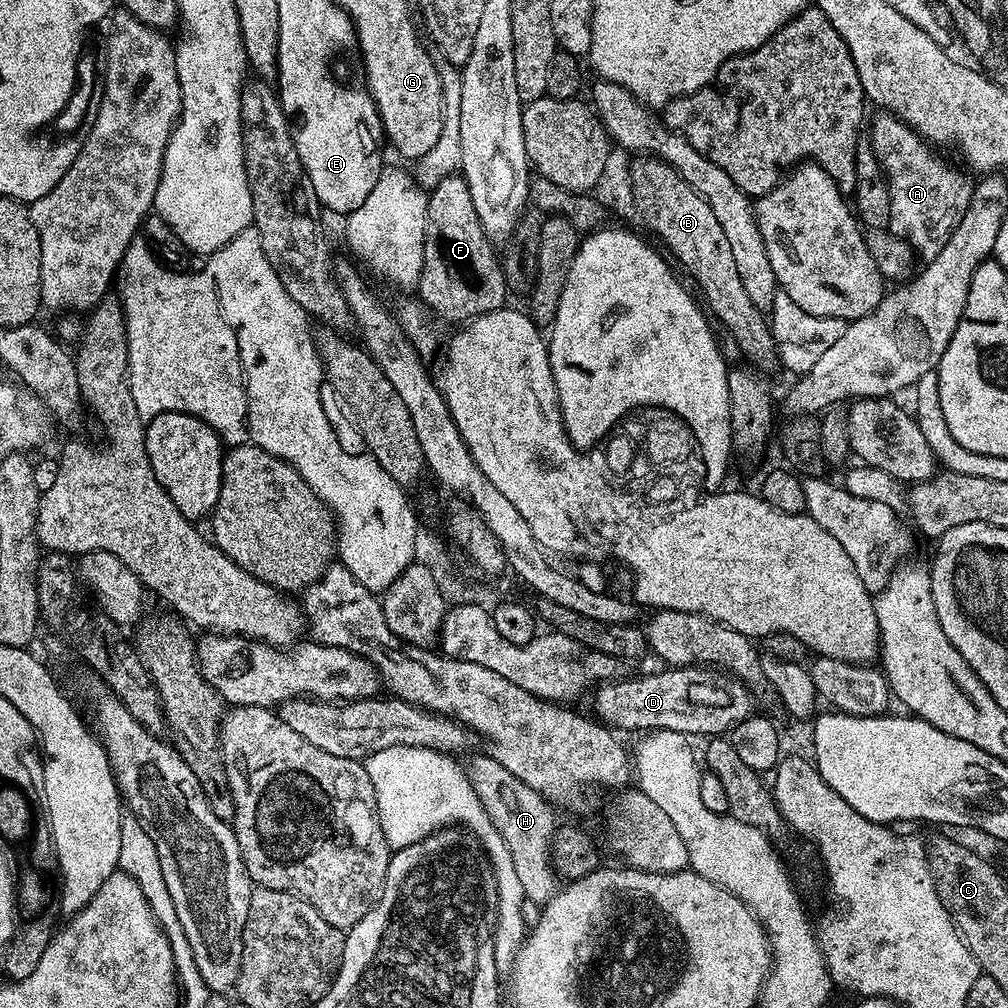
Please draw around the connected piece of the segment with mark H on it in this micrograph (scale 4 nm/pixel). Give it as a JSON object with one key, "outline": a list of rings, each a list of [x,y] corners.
{"outline":[[[491,754],[474,757],[472,765],[467,765],[466,771],[468,781],[474,786],[474,794],[478,794],[486,814],[490,814],[490,822],[494,822],[494,828],[509,847],[525,899],[529,903],[536,902],[536,905],[542,906],[558,888],[558,874],[551,865],[552,838],[558,827],[558,819],[556,820],[555,814],[552,813],[553,805],[530,786],[526,786],[526,782],[514,778],[514,774],[510,774],[510,770],[506,770],[506,766],[499,764]]]}

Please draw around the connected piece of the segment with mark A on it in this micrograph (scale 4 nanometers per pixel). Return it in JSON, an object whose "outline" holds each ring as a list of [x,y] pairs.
{"outline":[[[876,114],[872,120],[872,136],[870,143],[878,162],[884,168],[884,177],[888,179],[890,190],[890,222],[887,231],[902,238],[917,253],[924,255],[925,261],[933,260],[950,242],[950,234],[954,234],[954,226],[962,222],[966,214],[966,206],[970,206],[970,194],[973,181],[967,180],[956,168],[951,168],[944,160],[935,156],[933,145],[923,140],[919,134],[912,131],[904,121],[891,114]]]}

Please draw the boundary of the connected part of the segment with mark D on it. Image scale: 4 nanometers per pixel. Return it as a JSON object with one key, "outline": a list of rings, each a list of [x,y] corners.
{"outline":[[[664,666],[661,669],[661,672],[652,672],[649,676],[632,676],[629,680],[613,678],[601,683],[597,687],[600,689],[592,696],[595,719],[617,729],[665,728],[682,732],[689,738],[716,738],[753,715],[753,689],[743,684],[737,676],[729,676],[727,672],[712,666]]]}

